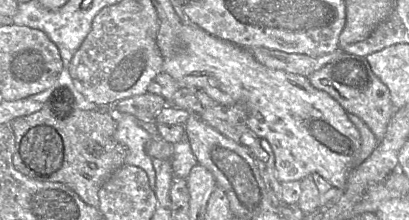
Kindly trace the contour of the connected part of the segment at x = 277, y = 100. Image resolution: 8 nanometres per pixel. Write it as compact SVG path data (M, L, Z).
M189 22L182 24L181 41L181 52L171 58L164 58L162 72L171 75L180 87L203 90L224 107L243 104L248 114L247 126L271 146L276 176L280 182L301 181L318 173L333 187L345 188L349 173L355 167L361 137L336 99L312 86L308 77L269 68L258 62L249 49L216 38Z

